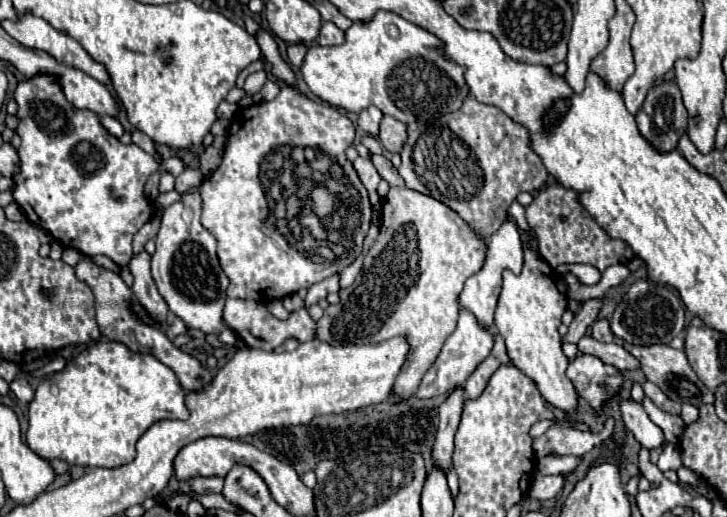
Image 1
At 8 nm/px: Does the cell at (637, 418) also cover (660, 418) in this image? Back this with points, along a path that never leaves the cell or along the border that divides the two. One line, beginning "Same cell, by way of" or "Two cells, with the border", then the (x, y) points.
Two cells, with the border (642, 404), (649, 419), (663, 431), (666, 443)

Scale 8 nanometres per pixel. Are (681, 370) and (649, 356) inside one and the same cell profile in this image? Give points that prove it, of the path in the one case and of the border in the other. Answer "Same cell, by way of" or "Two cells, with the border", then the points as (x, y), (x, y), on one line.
Same cell, by way of (677, 367), (655, 364)

